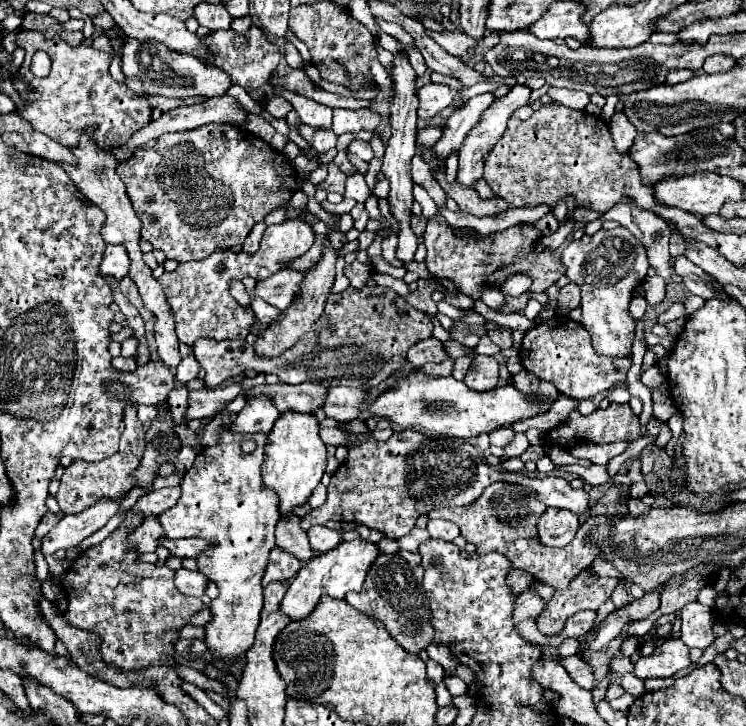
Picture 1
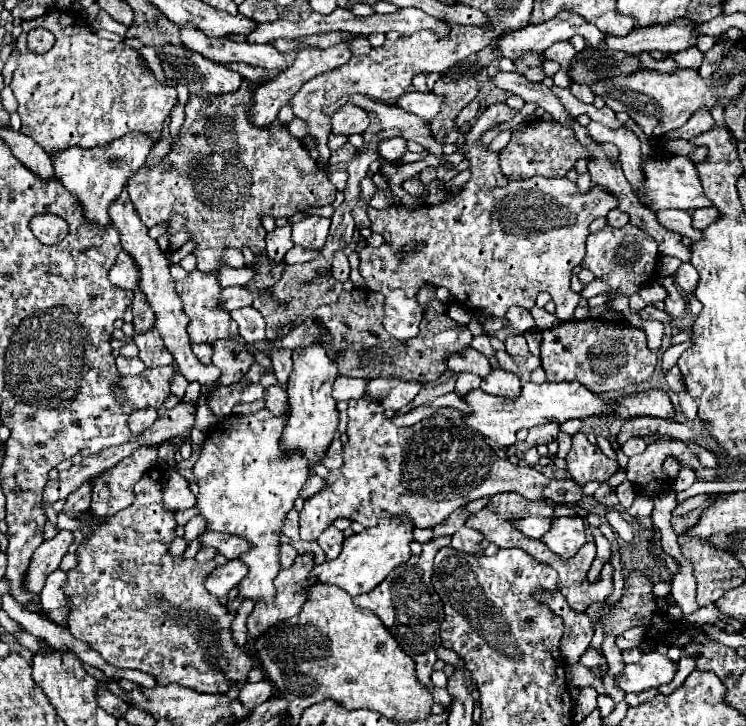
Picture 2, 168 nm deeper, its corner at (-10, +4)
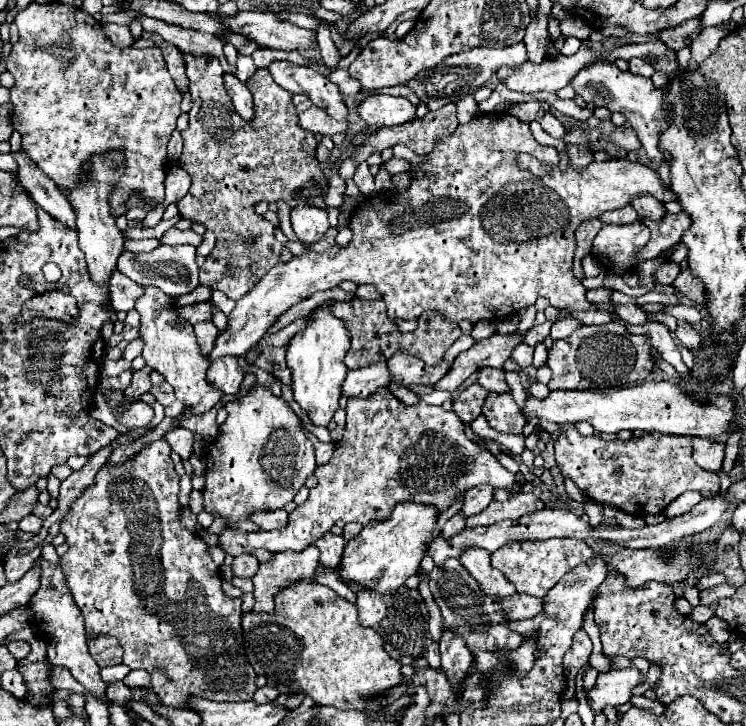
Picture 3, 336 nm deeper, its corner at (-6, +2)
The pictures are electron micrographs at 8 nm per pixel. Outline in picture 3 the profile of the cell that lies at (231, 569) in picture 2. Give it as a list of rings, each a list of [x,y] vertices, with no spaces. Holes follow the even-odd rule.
[[[241,554],[233,562],[233,572],[239,578],[253,578],[259,568],[259,560],[253,554]]]

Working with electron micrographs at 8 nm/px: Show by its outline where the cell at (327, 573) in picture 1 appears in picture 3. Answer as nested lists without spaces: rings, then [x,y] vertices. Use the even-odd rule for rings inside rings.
[[[403,502],[397,504],[389,518],[385,520],[371,520],[363,532],[347,542],[339,572],[345,580],[361,582],[371,590],[381,594],[395,592],[403,582],[417,574],[419,564],[423,560],[425,550],[433,542],[433,530],[437,526],[439,510],[429,504],[415,504]]]

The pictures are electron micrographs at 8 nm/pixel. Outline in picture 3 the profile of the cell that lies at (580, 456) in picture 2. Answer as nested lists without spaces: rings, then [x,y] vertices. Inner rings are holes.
[[[567,426],[555,438],[557,466],[561,468],[563,476],[569,476],[587,498],[641,518],[663,512],[687,490],[695,490],[703,498],[717,496],[719,476],[699,468],[691,452],[691,440],[687,436],[643,434],[633,436],[627,442],[605,442],[599,436],[581,436],[573,426]]]

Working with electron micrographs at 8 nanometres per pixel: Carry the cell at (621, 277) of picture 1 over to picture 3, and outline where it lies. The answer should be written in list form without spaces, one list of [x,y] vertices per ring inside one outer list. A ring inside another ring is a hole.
[[[635,220],[631,224],[609,224],[593,240],[593,254],[615,274],[635,268],[635,254],[647,244],[649,228]]]

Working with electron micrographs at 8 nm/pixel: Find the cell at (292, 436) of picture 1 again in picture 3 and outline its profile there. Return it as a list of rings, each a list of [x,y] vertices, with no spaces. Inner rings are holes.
[[[321,306],[307,316],[305,328],[301,328],[289,342],[287,366],[293,372],[293,394],[315,426],[327,426],[339,408],[341,386],[347,374],[343,360],[349,350],[349,340],[351,336],[345,322],[333,316],[329,306]]]

